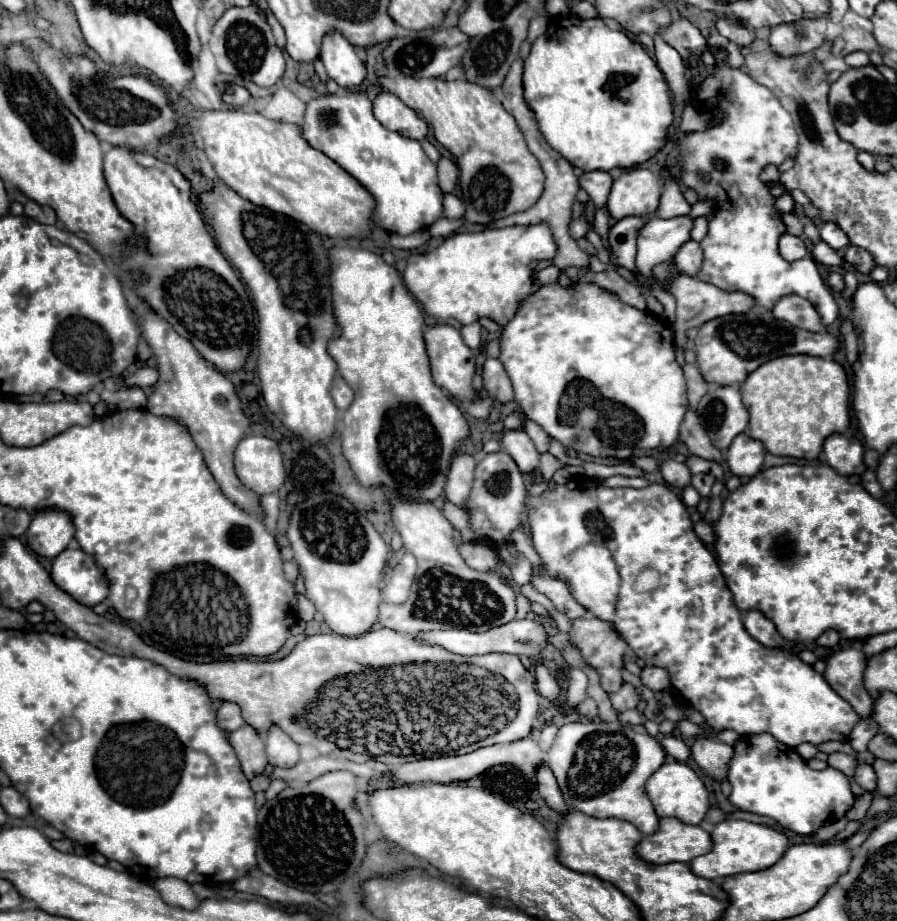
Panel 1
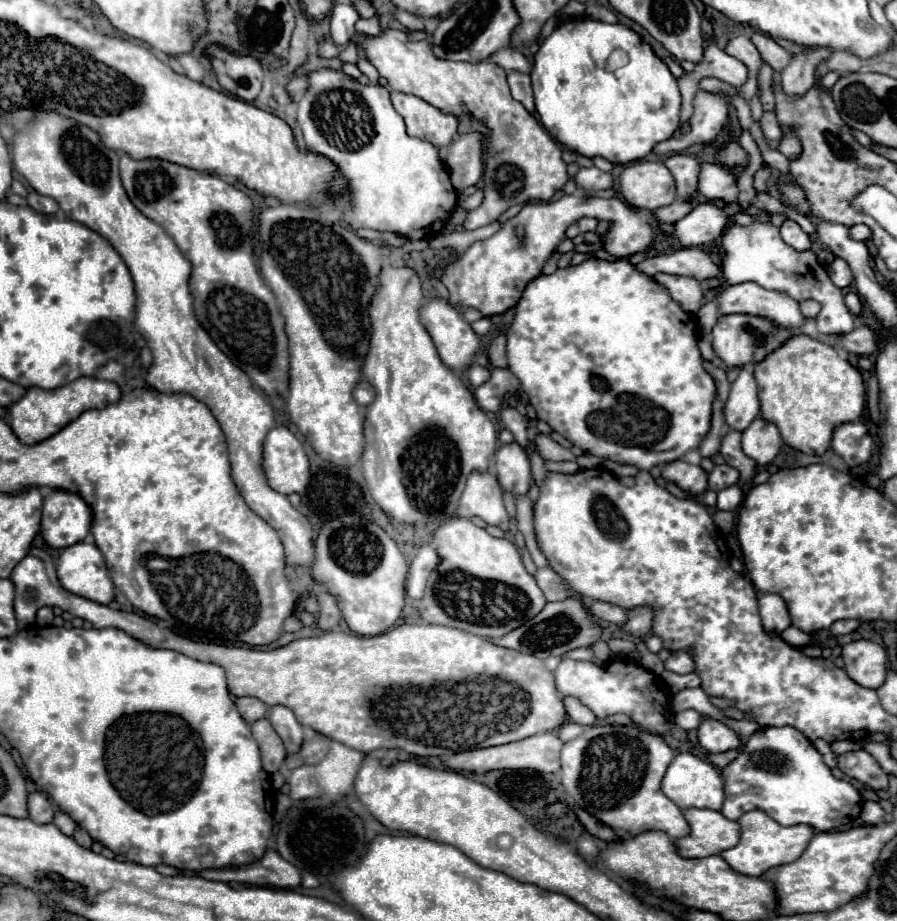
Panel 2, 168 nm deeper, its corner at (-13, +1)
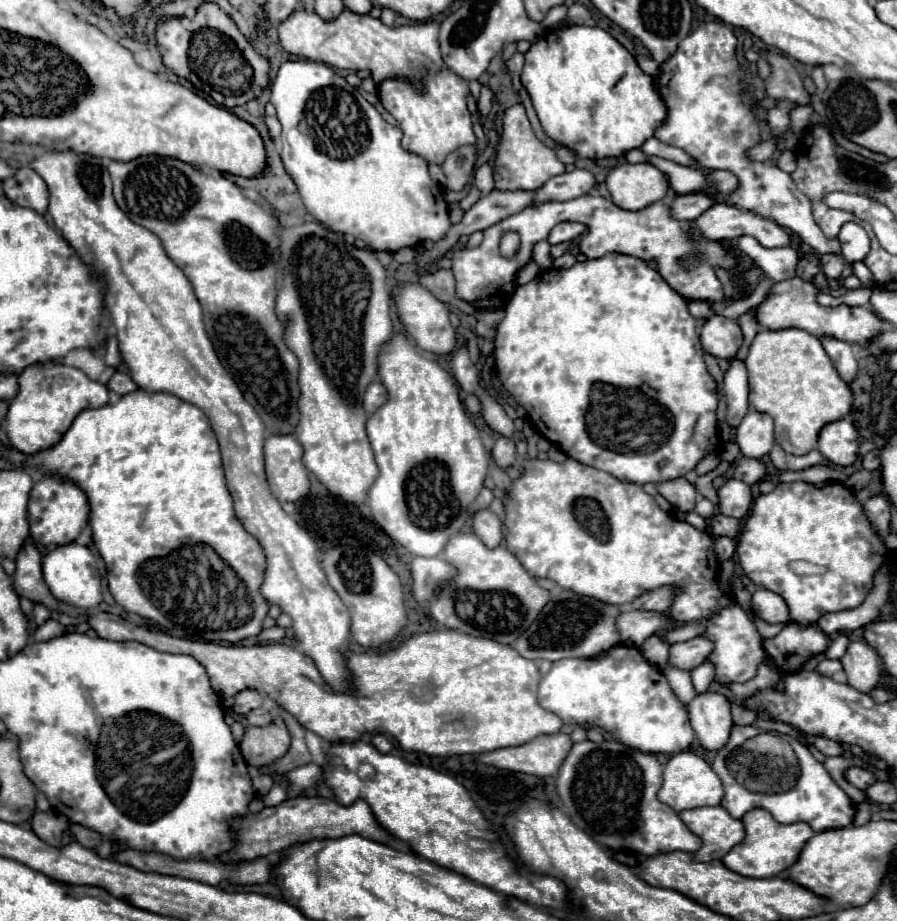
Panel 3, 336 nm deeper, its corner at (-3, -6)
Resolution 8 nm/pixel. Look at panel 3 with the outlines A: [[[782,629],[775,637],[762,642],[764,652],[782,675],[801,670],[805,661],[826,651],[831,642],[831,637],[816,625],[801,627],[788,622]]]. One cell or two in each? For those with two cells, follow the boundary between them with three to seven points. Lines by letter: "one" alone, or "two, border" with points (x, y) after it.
A: one

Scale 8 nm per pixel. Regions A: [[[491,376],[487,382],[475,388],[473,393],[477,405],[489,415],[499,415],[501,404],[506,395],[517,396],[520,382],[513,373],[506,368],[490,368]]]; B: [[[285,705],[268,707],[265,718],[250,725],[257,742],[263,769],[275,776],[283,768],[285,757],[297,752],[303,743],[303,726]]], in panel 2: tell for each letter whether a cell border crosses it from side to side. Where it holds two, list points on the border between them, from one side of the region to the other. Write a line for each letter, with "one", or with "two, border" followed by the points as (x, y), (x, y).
A: one
B: two, border (266, 717), (280, 737), (288, 753)

